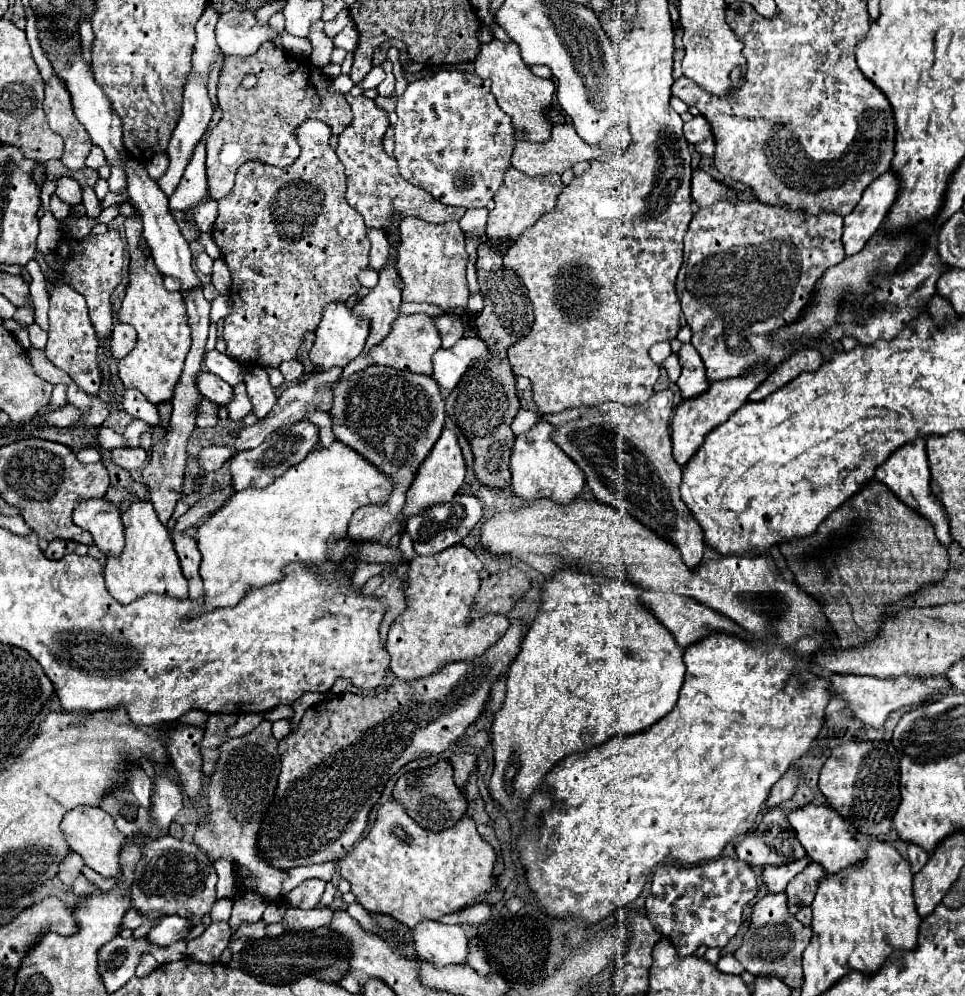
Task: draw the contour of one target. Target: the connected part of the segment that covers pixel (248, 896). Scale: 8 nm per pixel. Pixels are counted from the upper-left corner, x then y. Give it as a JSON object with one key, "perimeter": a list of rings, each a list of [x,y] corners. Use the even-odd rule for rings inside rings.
{"perimeter":[[[244,892],[244,894],[235,899],[232,909],[229,925],[231,933],[245,921],[248,923],[255,923],[259,921],[264,913],[265,907],[271,900],[267,897],[261,897],[253,892]]]}

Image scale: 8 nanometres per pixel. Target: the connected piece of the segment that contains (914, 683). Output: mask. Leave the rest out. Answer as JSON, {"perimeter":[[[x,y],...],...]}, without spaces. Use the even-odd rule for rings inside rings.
{"perimeter":[[[829,675],[827,679],[831,683],[831,695],[841,699],[845,703],[845,709],[869,727],[881,727],[889,713],[909,705],[917,705],[925,699],[931,699],[935,693],[943,693],[949,687],[945,677],[921,679],[921,681],[917,679],[887,681],[887,679],[873,679],[873,677],[861,677],[861,675]]]}

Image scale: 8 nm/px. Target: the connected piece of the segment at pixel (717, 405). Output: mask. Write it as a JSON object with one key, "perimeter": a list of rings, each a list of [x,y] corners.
{"perimeter":[[[761,361],[749,367],[749,371],[745,371],[745,375],[737,375],[733,379],[723,379],[723,381],[713,381],[709,383],[709,389],[703,391],[701,395],[697,395],[697,399],[685,399],[673,417],[671,429],[673,429],[673,455],[677,459],[677,463],[685,465],[689,461],[689,457],[701,447],[703,443],[703,435],[707,435],[711,429],[715,429],[717,425],[725,423],[737,409],[741,409],[747,401],[749,401],[749,393],[755,391],[771,373],[775,371],[773,365],[769,365],[769,361]]]}

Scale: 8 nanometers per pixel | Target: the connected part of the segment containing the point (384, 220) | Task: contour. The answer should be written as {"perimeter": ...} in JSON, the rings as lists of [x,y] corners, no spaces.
{"perimeter":[[[349,93],[345,95],[353,109],[353,121],[351,125],[339,135],[339,147],[335,153],[339,155],[345,175],[347,175],[347,203],[357,209],[367,227],[383,227],[387,229],[389,219],[393,213],[401,213],[403,217],[407,215],[417,215],[429,223],[445,223],[445,221],[459,221],[463,213],[467,211],[465,207],[453,207],[453,205],[443,205],[437,199],[433,199],[427,191],[421,187],[411,185],[405,181],[399,171],[397,163],[393,157],[389,157],[383,147],[381,139],[389,127],[389,117],[385,111],[381,111],[375,101],[359,95],[351,97]]]}

